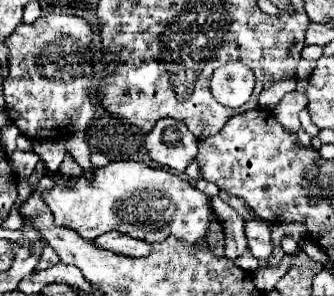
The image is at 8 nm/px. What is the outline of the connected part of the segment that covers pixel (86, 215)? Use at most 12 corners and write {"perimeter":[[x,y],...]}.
{"perimeter":[[136,161],[42,193],[84,239],[208,245],[210,197]]}

